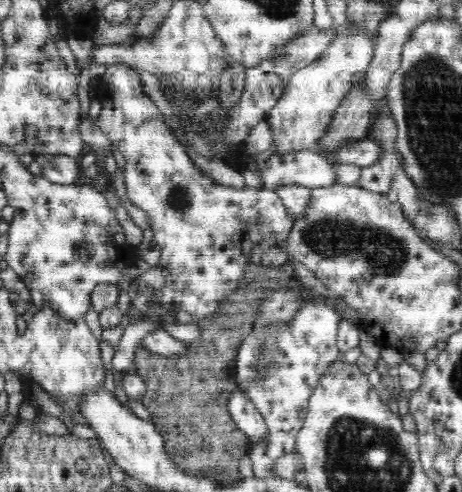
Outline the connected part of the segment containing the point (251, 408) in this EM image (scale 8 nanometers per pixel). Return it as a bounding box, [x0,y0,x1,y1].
[227,387,266,441]

